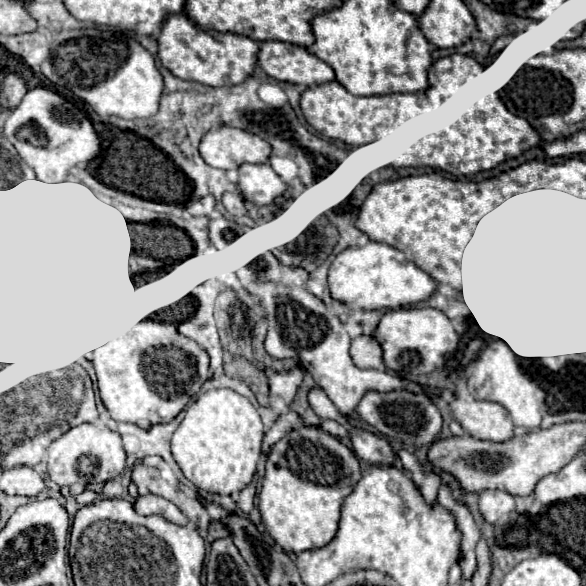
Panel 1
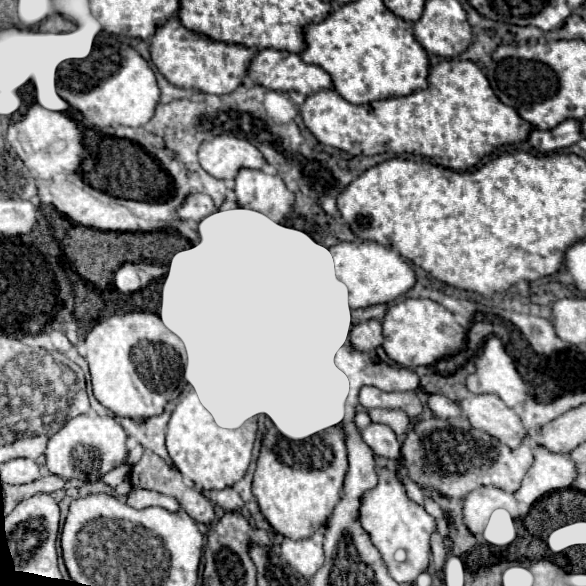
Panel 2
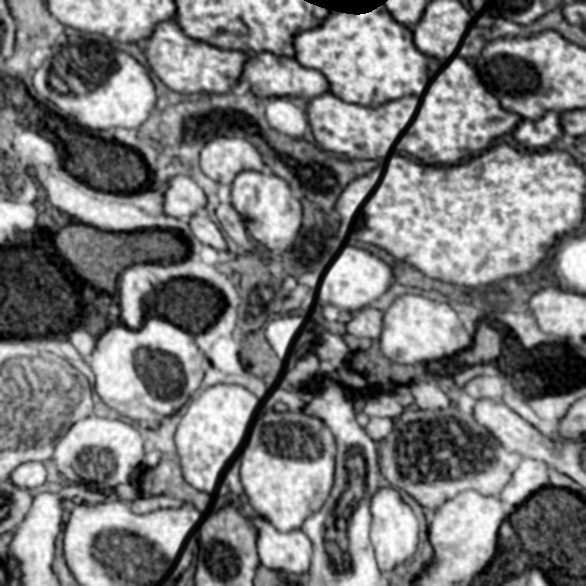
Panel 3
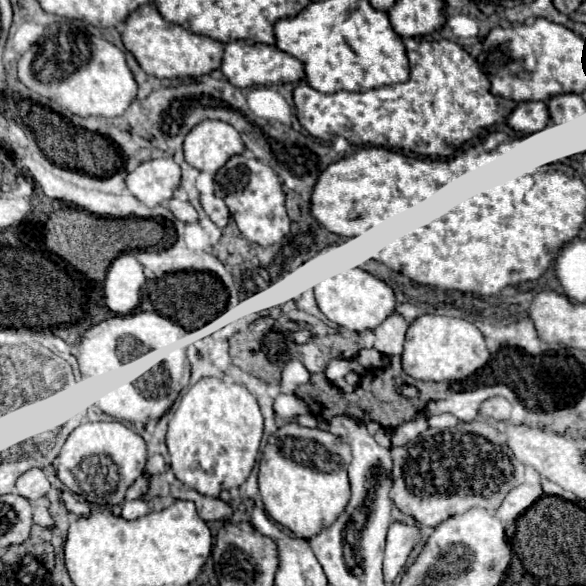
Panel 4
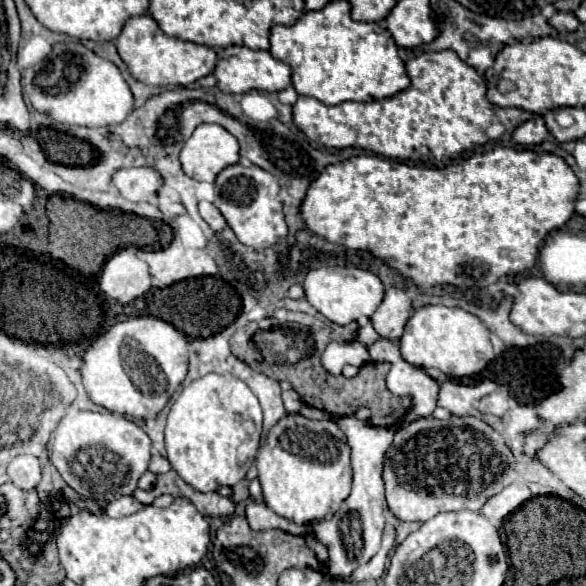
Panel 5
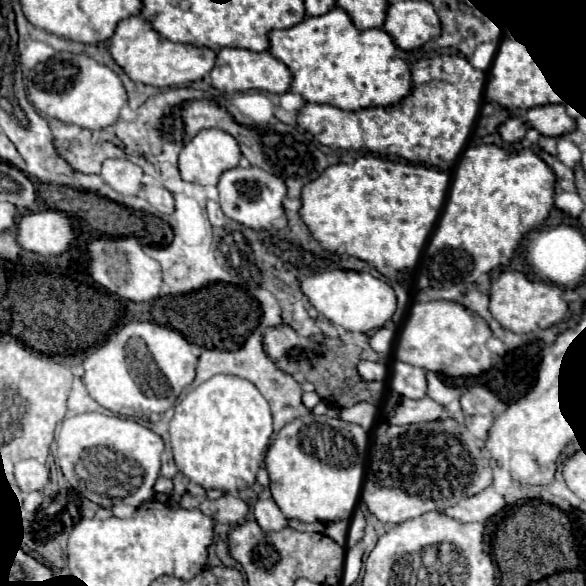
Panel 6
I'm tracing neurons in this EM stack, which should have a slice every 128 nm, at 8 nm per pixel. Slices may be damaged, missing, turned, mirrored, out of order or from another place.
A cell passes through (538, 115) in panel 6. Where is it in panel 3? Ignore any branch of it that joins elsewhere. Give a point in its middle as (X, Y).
(579, 123)

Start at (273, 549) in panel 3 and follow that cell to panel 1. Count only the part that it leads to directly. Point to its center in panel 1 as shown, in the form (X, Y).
(387, 525)

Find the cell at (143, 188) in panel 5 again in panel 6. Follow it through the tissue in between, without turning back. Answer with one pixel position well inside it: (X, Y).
(122, 176)

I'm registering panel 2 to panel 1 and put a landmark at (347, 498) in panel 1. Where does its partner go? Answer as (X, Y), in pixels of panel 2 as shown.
(338, 484)

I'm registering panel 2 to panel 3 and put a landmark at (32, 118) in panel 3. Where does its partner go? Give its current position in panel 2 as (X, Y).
(29, 116)

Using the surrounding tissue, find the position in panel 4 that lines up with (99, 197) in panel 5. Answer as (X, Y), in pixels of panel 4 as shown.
(97, 193)

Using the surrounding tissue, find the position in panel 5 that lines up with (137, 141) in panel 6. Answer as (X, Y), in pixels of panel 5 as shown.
(131, 139)

